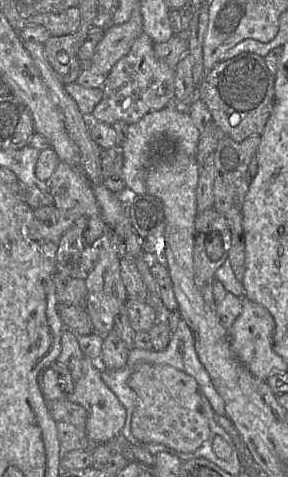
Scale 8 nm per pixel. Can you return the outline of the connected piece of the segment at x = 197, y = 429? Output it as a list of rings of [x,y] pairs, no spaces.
[[[142,362],[135,367],[128,385],[136,395],[131,420],[131,431],[136,439],[144,443],[162,444],[183,453],[196,451],[208,439],[210,428],[202,407],[201,389],[192,376],[170,365]]]

